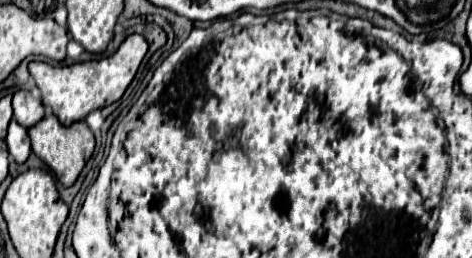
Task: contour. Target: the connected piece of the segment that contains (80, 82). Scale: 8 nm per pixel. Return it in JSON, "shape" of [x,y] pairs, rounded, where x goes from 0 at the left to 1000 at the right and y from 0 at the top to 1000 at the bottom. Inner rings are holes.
{"shape":[[[273,136],[235,221],[184,244],[159,244],[150,260],[112,260],[104,244],[74,236],[61,244],[61,283],[87,353],[91,407],[108,415],[133,484],[155,484],[159,469],[180,461],[193,430],[244,399],[282,314],[307,205],[311,205],[311,159],[299,136]]]}

